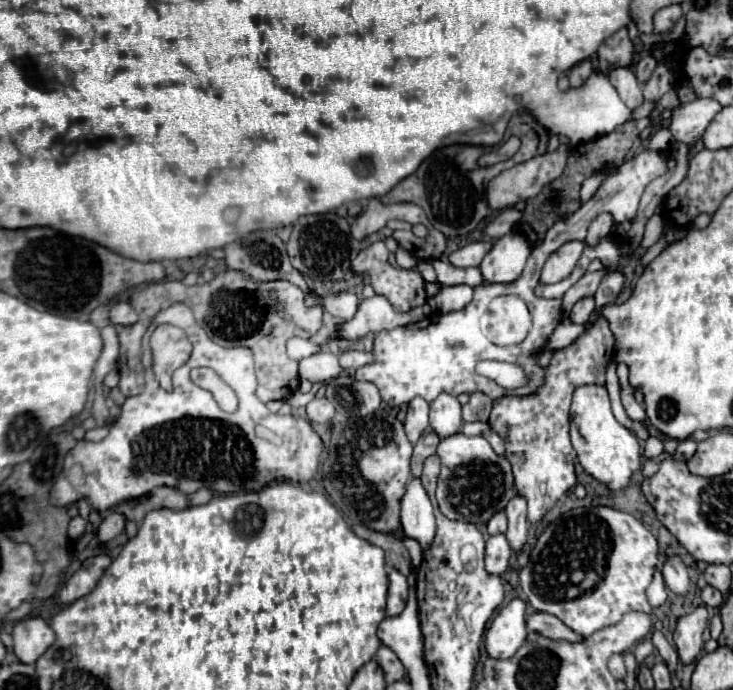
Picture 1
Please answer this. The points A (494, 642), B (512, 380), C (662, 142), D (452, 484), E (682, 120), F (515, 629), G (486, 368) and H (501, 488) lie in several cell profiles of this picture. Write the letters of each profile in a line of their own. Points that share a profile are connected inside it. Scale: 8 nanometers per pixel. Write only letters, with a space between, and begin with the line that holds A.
A F
B G
C
D H
E

